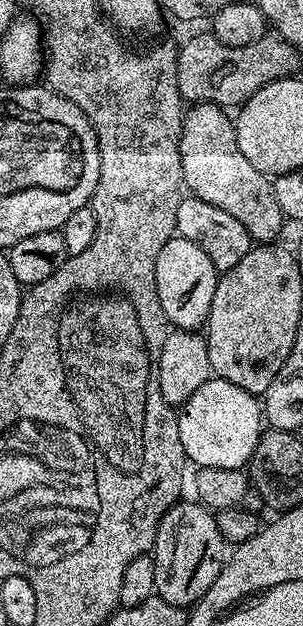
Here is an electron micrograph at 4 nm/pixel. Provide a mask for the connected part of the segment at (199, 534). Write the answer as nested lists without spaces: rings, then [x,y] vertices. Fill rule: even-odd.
[[[179,500],[174,503],[172,508],[168,508],[168,512],[158,525],[152,551],[156,568],[156,594],[166,600],[168,604],[183,608],[193,606],[200,600],[200,596],[204,596],[204,592],[208,592],[208,588],[212,588],[212,580],[216,580],[216,576],[220,576],[228,557],[228,543],[220,532],[217,517],[202,502],[198,500],[186,501]]]

